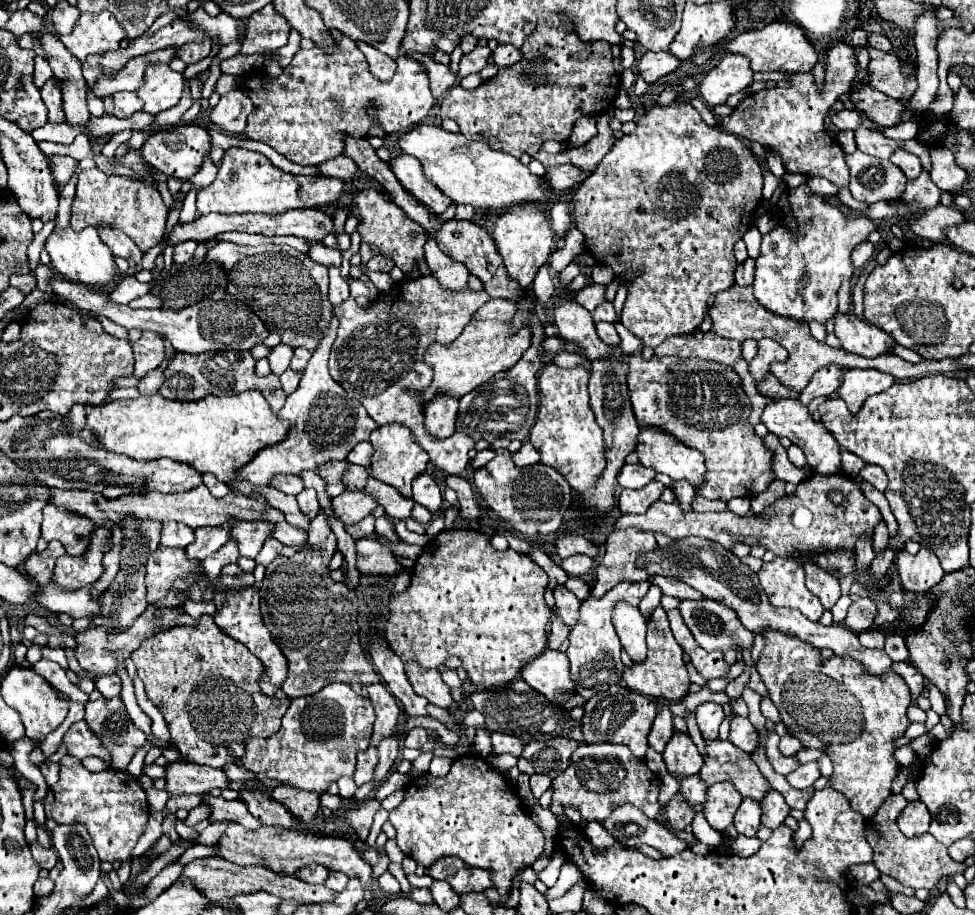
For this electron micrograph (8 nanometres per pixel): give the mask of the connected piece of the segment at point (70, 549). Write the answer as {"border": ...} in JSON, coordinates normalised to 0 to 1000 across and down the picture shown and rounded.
{"border":[[[49,551],[45,555],[43,568],[43,588],[47,592],[62,590],[72,608],[84,608],[92,597],[92,586],[98,579],[98,570],[92,566],[78,562],[74,557],[66,557],[62,553]]]}

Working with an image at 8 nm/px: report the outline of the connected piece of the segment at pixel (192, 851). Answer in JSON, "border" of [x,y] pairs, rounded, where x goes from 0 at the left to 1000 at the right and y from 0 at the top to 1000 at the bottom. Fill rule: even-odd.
{"border":[[[197,925],[183,938],[183,942],[193,944],[193,942],[197,942],[201,938],[213,938],[213,936],[219,936],[219,927],[217,925]]]}

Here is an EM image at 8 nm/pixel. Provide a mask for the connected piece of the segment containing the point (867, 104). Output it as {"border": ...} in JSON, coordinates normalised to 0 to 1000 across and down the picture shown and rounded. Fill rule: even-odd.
{"border":[[[884,94],[880,103],[872,103],[872,109],[878,114],[882,122],[886,122],[896,133],[905,136],[907,140],[915,140],[925,133],[927,116],[923,109],[917,109],[892,94]]]}

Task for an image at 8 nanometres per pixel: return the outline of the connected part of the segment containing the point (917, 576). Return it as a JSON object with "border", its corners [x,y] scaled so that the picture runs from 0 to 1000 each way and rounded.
{"border":[[[946,599],[937,608],[931,605],[929,601],[925,601],[919,610],[919,619],[921,619],[925,643],[929,643],[933,647],[952,647],[968,630],[968,623],[966,623],[960,605],[956,605],[950,599]]]}

